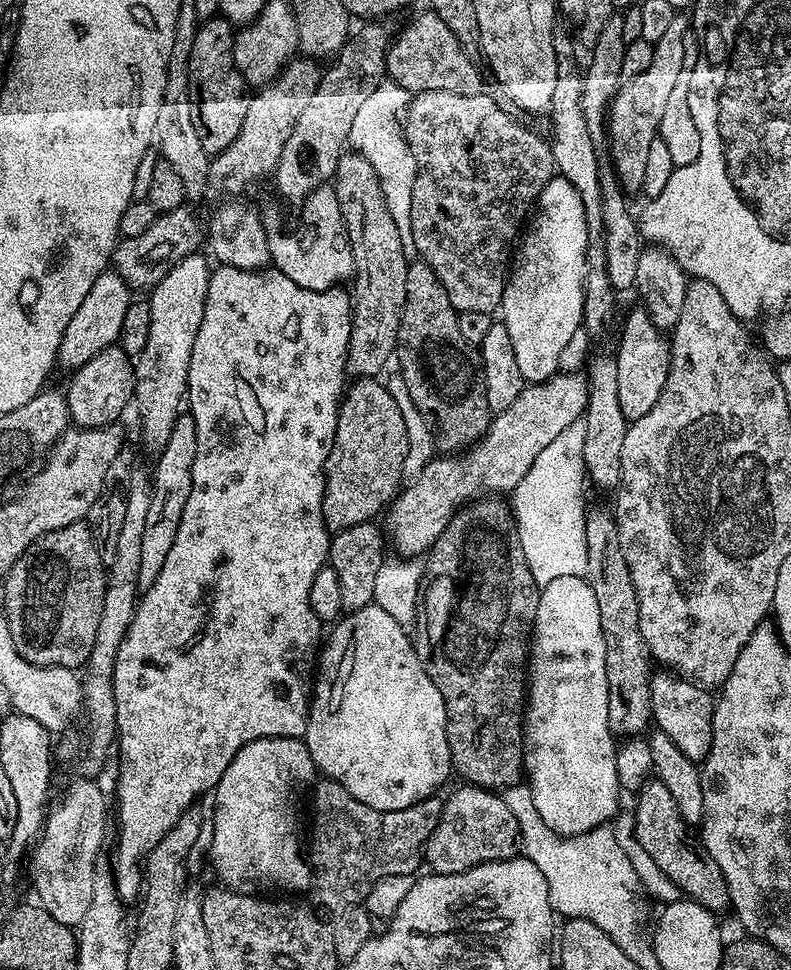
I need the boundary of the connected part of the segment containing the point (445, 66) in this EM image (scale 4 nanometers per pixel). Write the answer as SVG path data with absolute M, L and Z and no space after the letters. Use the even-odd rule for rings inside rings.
M424 10L421 16L414 17L397 36L395 33L388 46L387 75L409 94L446 90L446 94L481 95L484 80L476 67L477 61L468 57L458 38L454 38L450 26L446 26L446 22L431 10Z

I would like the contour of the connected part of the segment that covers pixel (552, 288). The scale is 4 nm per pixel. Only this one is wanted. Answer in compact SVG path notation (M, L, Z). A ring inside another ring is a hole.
M553 175L536 200L534 215L519 241L514 267L504 285L502 322L510 330L518 370L528 384L542 384L557 375L568 343L575 338L576 331L581 331L587 249L586 210L582 200L566 178Z

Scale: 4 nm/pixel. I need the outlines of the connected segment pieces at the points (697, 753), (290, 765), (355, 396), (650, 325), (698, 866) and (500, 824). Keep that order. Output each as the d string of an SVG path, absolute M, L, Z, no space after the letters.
M657 671L652 677L652 703L651 723L662 733L670 737L670 742L686 754L686 758L703 762L710 754L712 745L712 709L714 696L704 688L683 680L680 676L667 676Z
M275 736L274 738L258 738L254 742L250 742L246 746L242 746L242 750L238 750L238 754L234 754L234 758L230 762L230 766L226 766L226 770L222 774L222 778L218 781L214 789L214 797L216 796L216 813L210 816L212 826L212 846L210 849L210 864L216 867L216 876L221 885L231 888L237 892L251 893L253 890L264 890L260 888L273 888L276 894L304 894L312 887L312 865L309 857L300 849L300 795L304 792L304 787L311 785L317 779L318 769L316 763L310 758L310 750L304 744L303 739L294 736Z
M360 378L355 383L353 388L351 385L343 393L336 427L336 446L332 450L332 461L326 468L324 523L332 530L366 524L376 518L379 512L381 515L382 509L391 504L398 495L398 489L402 484L400 476L405 475L404 463L410 451L406 418L402 418L402 410L398 410L398 402L394 402L387 383L376 378Z
M637 306L624 320L620 345L614 349L614 355L618 366L618 402L622 405L622 414L631 422L654 410L654 402L658 402L666 386L672 365L672 345L669 337L651 321L646 308Z
M652 778L639 792L635 793L634 800L636 800L636 840L640 843L641 850L652 859L653 866L680 891L677 893L706 906L711 912L723 914L725 911L727 913L732 899L728 893L726 878L722 870L718 870L718 866L709 858L707 852L701 850L697 845L697 849L692 845L692 836L688 833L691 832L690 825L682 818L678 810L678 802L674 802L670 790L666 790L666 786L660 780Z
M463 786L444 800L444 809L424 848L423 859L438 876L458 874L479 864L508 860L518 852L516 819L503 795L487 788Z

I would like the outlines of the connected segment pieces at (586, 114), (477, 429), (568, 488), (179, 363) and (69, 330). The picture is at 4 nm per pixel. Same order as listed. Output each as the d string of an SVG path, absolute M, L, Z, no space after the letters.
M614 12L605 29L598 36L598 41L590 49L588 64L583 71L582 116L585 119L586 130L589 131L590 142L594 145L595 157L598 158L598 182L602 192L602 220L604 228L604 245L607 250L607 277L615 291L629 290L635 285L638 260L642 249L642 237L639 223L635 215L630 214L626 204L626 193L617 178L613 167L608 145L607 115L613 97L619 90L624 75L624 52L627 48L622 38L623 15Z
M419 258L411 261L406 270L406 306L402 310L402 322L396 343L398 347L394 356L397 361L400 359L398 375L406 382L406 390L410 390L414 406L418 406L422 418L432 429L435 447L444 454L456 454L471 448L488 431L494 415L486 402L480 353L477 345L466 342L466 338L462 338L458 331L457 310L450 302L438 274L434 274L428 263Z
M577 422L575 424L571 424L570 426L566 426L566 430L562 434L558 434L558 438L554 438L554 442L550 442L550 446L546 446L546 450L542 450L542 454L538 454L538 458L534 458L534 466L530 466L530 470L526 470L526 478L522 478L522 482L518 482L518 486L512 489L510 493L512 519L516 521L516 533L520 539L522 554L526 558L526 562L530 566L530 574L534 574L534 582L538 586L554 582L554 578L584 576L588 571L588 551L586 550L586 503L584 504L586 469L584 467L584 455L582 454L582 446L585 442L586 426L583 422Z
M197 254L182 258L182 262L171 268L166 278L162 278L162 282L158 282L156 287L151 289L152 297L147 301L150 306L150 339L146 341L146 350L142 350L142 354L134 360L136 369L134 400L135 403L140 403L140 424L144 427L144 440L148 444L153 444L156 450L163 449L164 443L171 438L177 427L176 415L179 414L180 408L182 412L182 401L188 390L188 371L190 358L194 354L194 338L198 338L198 326L202 326L202 314L206 310L206 290L210 286L213 274L213 269L208 268L209 257L205 256Z
M106 270L94 278L94 286L90 286L90 294L82 298L82 306L78 306L74 318L66 326L60 343L61 365L65 364L68 370L82 367L94 354L113 347L119 341L122 330L122 318L126 318L126 310L134 302L133 289L129 288L123 278L114 270Z

